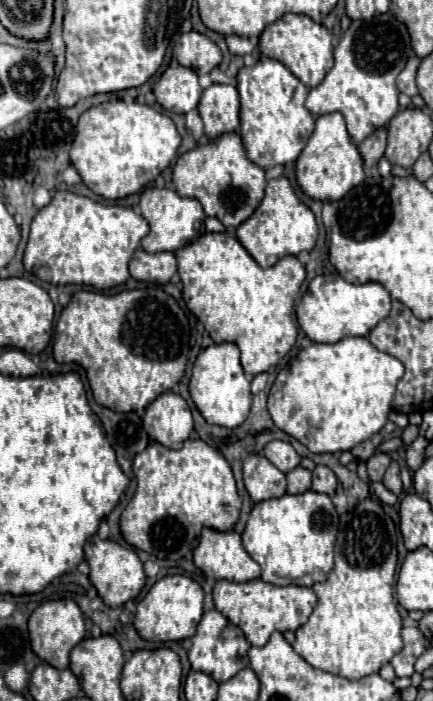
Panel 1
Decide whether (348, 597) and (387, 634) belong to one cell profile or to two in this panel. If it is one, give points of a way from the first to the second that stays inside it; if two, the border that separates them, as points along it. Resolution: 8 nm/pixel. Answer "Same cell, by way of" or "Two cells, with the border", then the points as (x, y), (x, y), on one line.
Same cell, by way of (379, 628)

